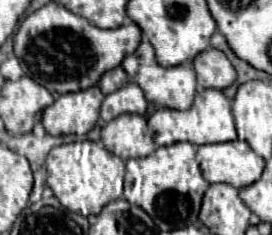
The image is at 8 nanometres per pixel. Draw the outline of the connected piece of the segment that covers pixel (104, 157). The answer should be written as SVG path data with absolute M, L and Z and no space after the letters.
M82 140L82 142L62 144L62 146L52 148L47 157L44 170L46 170L46 182L48 183L44 186L44 190L36 202L32 202L32 198L28 196L26 208L33 213L39 212L44 206L52 206L58 209L68 208L66 210L78 212L82 216L90 216L90 214L100 214L100 210L116 198L114 180L118 178L118 184L122 184L126 162L116 158L112 152L108 152L100 142Z

